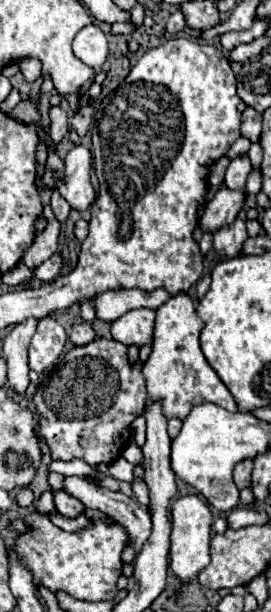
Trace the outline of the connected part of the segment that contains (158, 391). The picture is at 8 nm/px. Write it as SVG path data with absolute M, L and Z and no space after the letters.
M188 294L172 296L166 304L156 310L156 330L152 342L152 354L144 362L142 374L146 378L148 400L162 400L162 412L166 418L178 416L180 420L186 418L186 412L194 404L212 402L230 412L238 412L238 404L230 390L224 386L220 376L212 370L208 360L200 350L200 332L204 322L198 318L194 304Z

